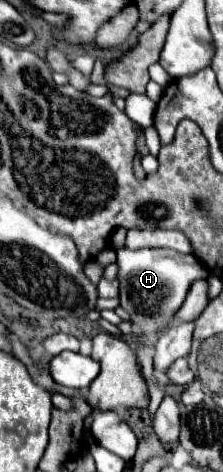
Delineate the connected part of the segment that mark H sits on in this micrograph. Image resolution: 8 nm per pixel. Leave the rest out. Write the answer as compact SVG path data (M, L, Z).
M143 248L143 250L117 250L119 264L119 300L121 308L131 316L131 322L143 332L159 332L169 326L175 310L183 304L191 282L207 278L207 268L193 254L177 254L167 248Z

